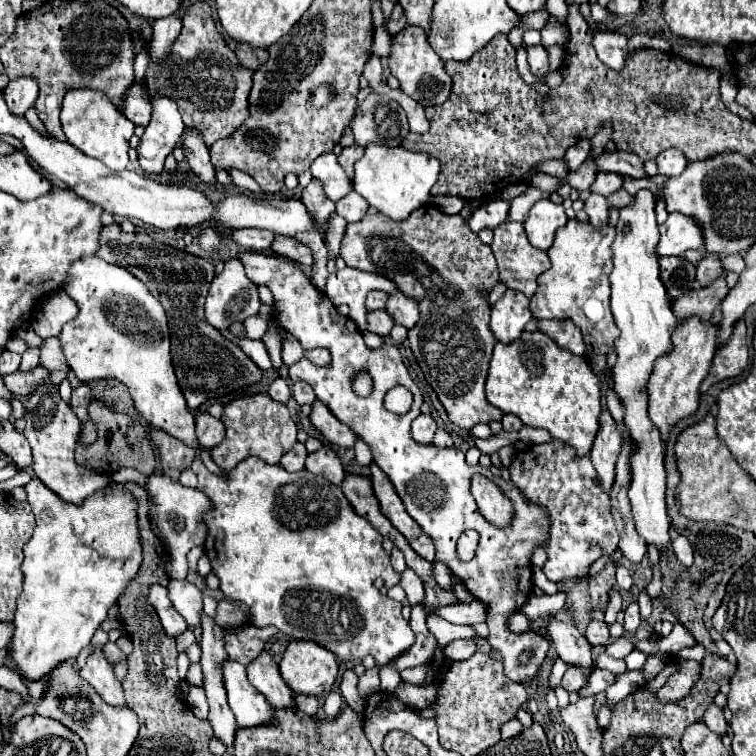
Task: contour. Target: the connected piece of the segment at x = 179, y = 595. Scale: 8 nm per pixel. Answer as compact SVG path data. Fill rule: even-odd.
M170 580L168 583L168 597L176 611L186 619L190 627L200 623L200 611L203 610L202 592L187 580Z

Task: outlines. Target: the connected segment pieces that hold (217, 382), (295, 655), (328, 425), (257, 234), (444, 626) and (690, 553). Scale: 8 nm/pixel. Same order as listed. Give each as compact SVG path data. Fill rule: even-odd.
M112 223L100 231L100 249L96 255L112 265L120 265L134 273L150 293L160 299L168 313L170 333L172 333L172 361L178 377L178 385L186 397L188 407L194 411L206 401L222 399L222 403L232 401L244 393L244 387L250 387L262 379L262 371L254 365L252 359L232 341L224 339L220 331L212 329L204 321L204 301L214 277L214 265L208 259L190 257L184 251L156 243L146 233L134 231L124 233L118 223Z
M290 641L280 659L280 673L288 687L316 697L330 693L338 667L338 657L312 641Z
M314 401L312 413L310 413L310 421L320 429L320 433L330 443L334 443L338 447L344 447L344 449L352 449L354 447L356 435L352 433L352 429L348 429L346 425L336 421L336 417L332 417L332 413L328 413L328 409L324 409L324 405L320 405L320 401Z
M236 229L234 231L234 241L248 251L268 251L274 237L276 235L272 231L264 231L264 229Z
M428 615L426 618L426 625L430 633L434 635L434 637L438 639L438 643L440 643L440 649L438 649L436 655L434 655L432 665L438 663L440 659L444 659L444 651L442 651L442 649L444 649L444 645L448 645L450 641L454 641L454 639L472 639L472 637L476 637L476 633L474 633L472 627L448 623L448 621L444 621L442 617L438 617L438 615Z
M676 537L674 541L672 541L672 549L674 549L674 555L676 555L676 559L684 565L684 567L690 567L692 565L692 557L694 557L694 549L692 549L692 545L690 545L690 541L686 539L686 537Z

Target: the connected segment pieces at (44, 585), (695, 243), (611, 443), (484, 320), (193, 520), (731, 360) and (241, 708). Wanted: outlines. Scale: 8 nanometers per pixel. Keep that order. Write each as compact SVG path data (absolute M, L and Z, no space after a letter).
M32 477L32 481L28 485L24 485L26 493L28 493L28 503L36 515L36 529L32 539L24 545L24 563L22 563L22 571L24 571L24 589L18 597L18 605L16 605L16 613L14 613L14 637L10 641L8 647L8 659L14 663L16 673L22 677L22 681L32 683L32 681L40 681L46 679L56 667L60 667L64 661L76 659L76 655L80 653L82 647L86 647L92 639L92 635L100 629L100 623L106 619L108 609L118 601L120 591L124 591L124 587L128 585L128 581L132 581L132 577L136 575L136 569L142 561L142 549L140 549L140 537L138 537L138 525L136 525L136 501L130 493L94 493L90 497L84 499L84 503L80 507L76 505L68 505L64 503L60 497L56 497L38 477Z
M670 213L668 221L660 225L656 253L660 257L680 257L688 249L704 249L700 227L682 213Z
M604 409L600 417L600 433L596 435L596 441L590 451L590 459L594 461L594 469L598 473L596 481L604 491L612 489L612 483L616 477L614 467L620 453L620 445L622 445L622 435L616 429L612 415Z
M424 205L408 215L404 221L392 221L376 209L368 209L366 217L356 223L348 223L340 245L340 257L348 267L360 271L372 271L384 275L396 283L404 295L414 297L420 305L420 321L408 331L408 345L440 403L444 405L450 421L464 431L470 431L478 423L500 421L502 411L488 403L484 395L484 381L496 337L488 329L490 305L488 299L478 295L480 287L492 289L498 283L496 259L492 257L490 245L484 245L480 237L468 227L462 215L442 215L434 205Z
M150 475L146 481L146 489L148 489L150 501L152 501L152 507L148 511L152 531L162 541L162 545L166 545L166 549L170 553L168 577L186 579L186 575L188 575L186 553L194 545L204 545L204 537L208 533L206 525L202 521L202 513L204 513L204 509L208 509L208 499L198 489L184 487L182 483L172 481L168 475Z
M738 321L732 339L728 345L716 351L716 357L712 361L710 373L716 379L730 379L738 377L748 367L748 347L746 347L746 323Z
M228 659L222 663L220 671L228 705L240 727L256 727L272 721L272 705L268 705L268 701L264 701L264 697L260 697L260 693L250 685L242 663Z

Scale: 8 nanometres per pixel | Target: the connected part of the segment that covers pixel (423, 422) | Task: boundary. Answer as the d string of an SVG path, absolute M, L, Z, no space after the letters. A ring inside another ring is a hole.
M418 415L412 421L412 439L420 445L430 445L432 437L436 433L436 423L432 415Z

